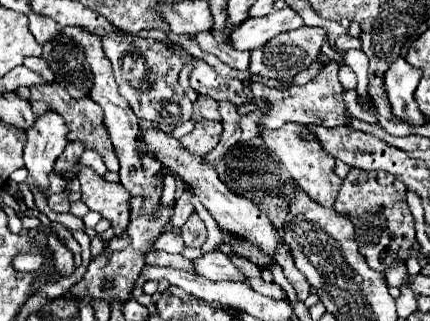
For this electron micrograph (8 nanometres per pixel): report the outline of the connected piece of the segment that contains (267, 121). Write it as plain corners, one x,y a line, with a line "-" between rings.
330,63
320,69
320,73
308,81
306,85
293,85
286,91
270,89
262,83
250,83
250,89
254,97
266,97
270,101
270,111
262,115
260,127
266,129
280,129
284,123
306,123
306,125
324,125
324,127
338,127
338,125
348,125
350,123
350,113
346,109
346,103
342,99
344,87
338,81
338,65

